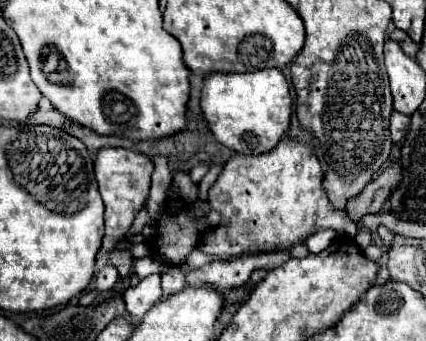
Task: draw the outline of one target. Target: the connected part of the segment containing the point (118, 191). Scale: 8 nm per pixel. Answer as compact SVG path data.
M100 148L98 150L96 162L94 162L94 174L96 174L96 182L98 182L104 208L106 208L104 212L106 236L102 242L104 252L112 250L114 244L128 234L134 216L138 214L144 200L148 198L152 172L154 172L154 164L146 154L140 154L128 148Z

